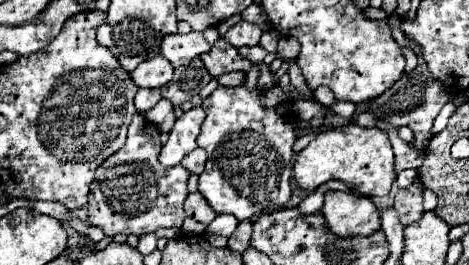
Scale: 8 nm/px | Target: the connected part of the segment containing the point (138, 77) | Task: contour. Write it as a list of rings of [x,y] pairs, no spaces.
[[[163,56],[149,58],[131,72],[133,82],[141,88],[161,88],[171,80],[171,76],[173,76],[173,66]]]

